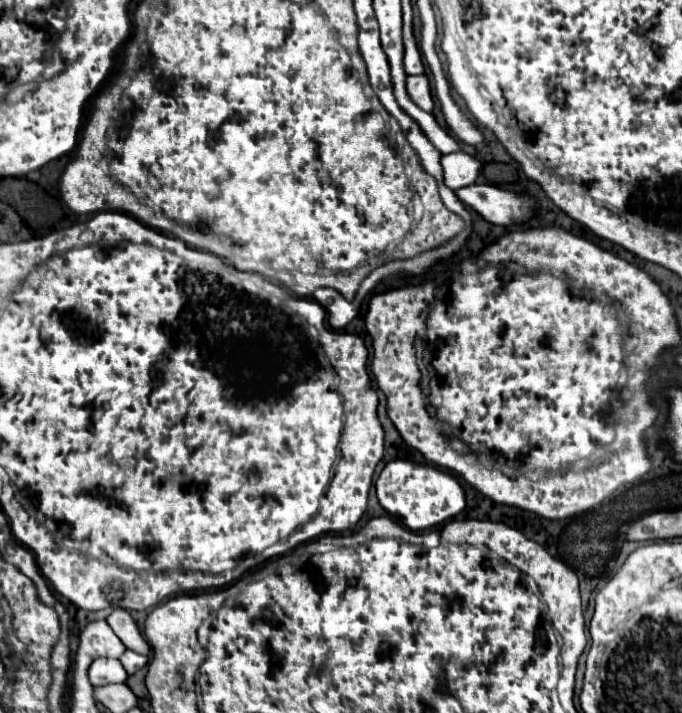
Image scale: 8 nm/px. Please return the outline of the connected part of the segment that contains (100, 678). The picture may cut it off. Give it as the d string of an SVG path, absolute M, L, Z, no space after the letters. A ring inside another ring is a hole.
M110 658L94 660L88 674L90 674L90 682L94 686L106 686L112 682L126 682L126 678L128 678L120 660L110 660Z

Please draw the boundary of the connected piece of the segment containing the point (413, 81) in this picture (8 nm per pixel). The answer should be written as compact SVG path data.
M426 74L408 76L406 88L408 88L408 92L410 92L410 98L412 98L420 108L424 108L426 112L432 112L432 110L434 110L434 98L432 98L430 80L428 80Z

